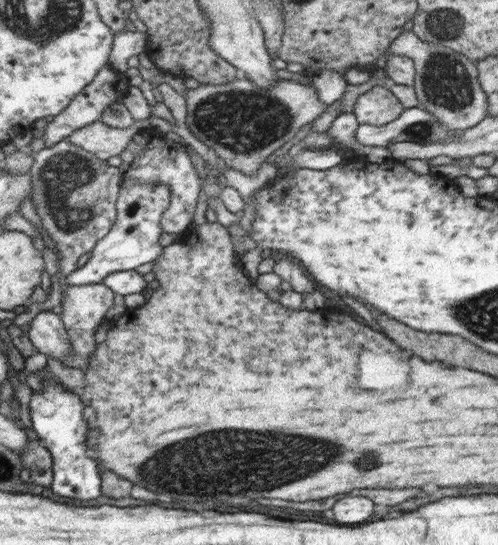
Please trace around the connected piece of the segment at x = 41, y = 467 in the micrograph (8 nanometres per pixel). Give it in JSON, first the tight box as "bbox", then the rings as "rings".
{"bbox":[19,440,54,488],"rings":[[[29,440],[25,450],[19,452],[19,456],[21,456],[23,468],[31,471],[31,482],[43,488],[45,486],[49,488],[54,476],[51,452],[45,446],[31,446],[31,440]]]}

